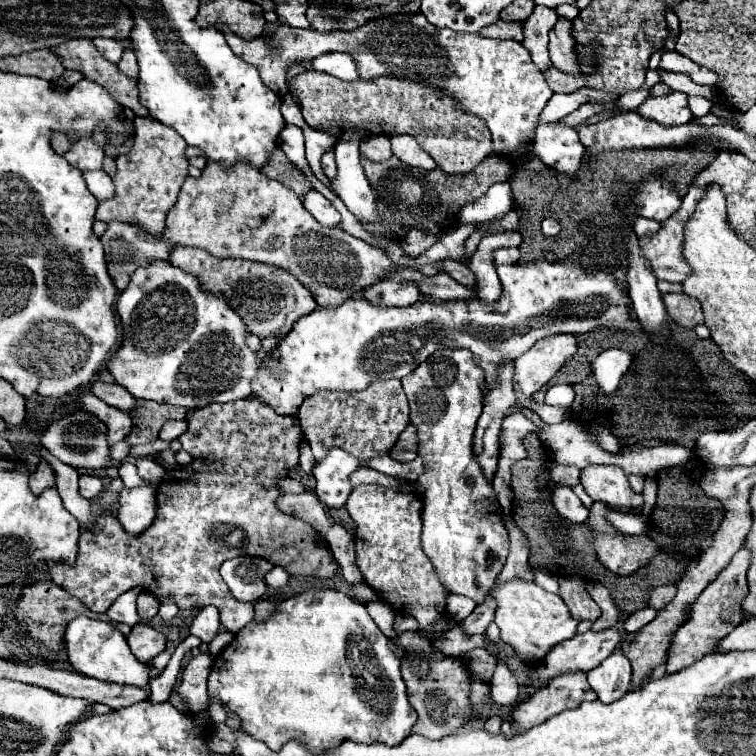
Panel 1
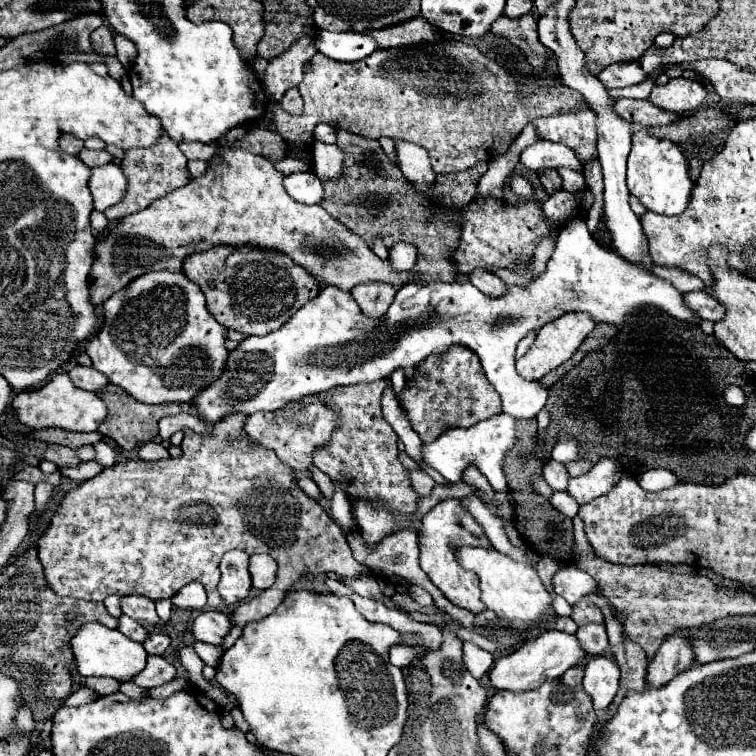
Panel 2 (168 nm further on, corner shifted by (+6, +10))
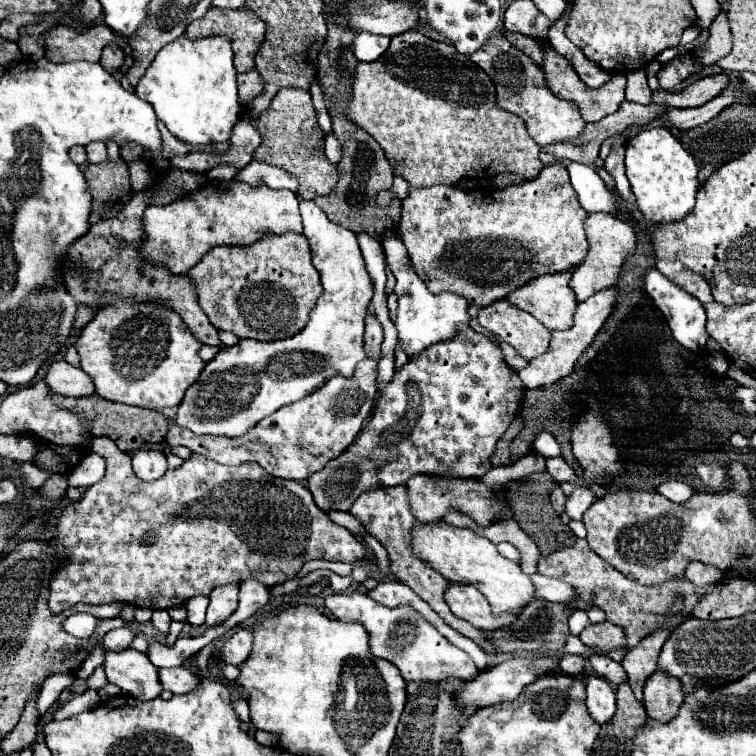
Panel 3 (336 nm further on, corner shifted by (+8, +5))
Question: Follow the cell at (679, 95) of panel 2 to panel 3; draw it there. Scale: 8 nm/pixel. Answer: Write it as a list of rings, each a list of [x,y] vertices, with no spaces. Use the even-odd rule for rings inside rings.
[[[715,74],[715,76],[699,78],[697,82],[689,84],[681,92],[667,92],[659,88],[653,92],[653,102],[669,108],[695,108],[721,94],[727,82],[729,82],[727,74]]]

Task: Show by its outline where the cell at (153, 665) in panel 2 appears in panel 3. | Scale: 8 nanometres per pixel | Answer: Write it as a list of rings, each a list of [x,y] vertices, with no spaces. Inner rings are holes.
[[[179,666],[179,668],[167,668],[167,670],[161,668],[159,682],[163,690],[169,690],[173,694],[187,694],[199,684],[199,678],[191,670]]]

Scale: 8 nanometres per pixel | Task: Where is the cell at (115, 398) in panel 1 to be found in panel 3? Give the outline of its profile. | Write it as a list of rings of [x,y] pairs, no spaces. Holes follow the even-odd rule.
[[[57,360],[49,366],[49,372],[45,376],[45,382],[55,394],[61,396],[89,396],[95,392],[93,380],[81,370],[65,360]]]

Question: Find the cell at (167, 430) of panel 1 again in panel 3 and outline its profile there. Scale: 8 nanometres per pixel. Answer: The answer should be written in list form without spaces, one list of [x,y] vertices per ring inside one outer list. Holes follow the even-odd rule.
[[[367,310],[365,314],[365,348],[369,350],[369,360],[361,362],[355,376],[335,376],[329,382],[325,382],[319,390],[305,396],[303,400],[297,400],[293,404],[287,404],[279,408],[275,414],[263,418],[253,426],[249,432],[237,438],[225,438],[225,436],[197,436],[191,430],[185,430],[177,424],[173,424],[165,436],[167,446],[187,446],[189,450],[203,454],[219,464],[237,466],[243,462],[257,462],[263,466],[269,474],[277,478],[289,478],[297,482],[307,482],[311,474],[325,468],[325,464],[333,458],[337,458],[343,450],[347,450],[357,434],[361,432],[365,420],[371,414],[373,398],[377,394],[375,388],[375,376],[377,376],[377,350],[383,342],[383,326],[379,324],[377,316]]]

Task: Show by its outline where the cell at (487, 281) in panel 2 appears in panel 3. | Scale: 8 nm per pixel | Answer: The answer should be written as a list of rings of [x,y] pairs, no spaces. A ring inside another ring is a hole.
[[[573,268],[571,270],[565,270],[561,274],[547,274],[547,276],[535,278],[529,284],[525,284],[525,286],[509,292],[509,296],[505,296],[505,300],[509,304],[513,304],[513,306],[517,306],[517,308],[521,308],[525,312],[529,312],[531,316],[535,316],[549,330],[565,330],[565,328],[571,326],[573,314],[575,314],[575,306],[577,306],[575,294],[569,288],[571,274],[573,274]]]

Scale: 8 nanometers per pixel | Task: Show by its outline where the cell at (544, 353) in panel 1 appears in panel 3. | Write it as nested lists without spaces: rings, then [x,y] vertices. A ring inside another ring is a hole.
[[[605,288],[601,292],[595,292],[589,300],[577,304],[577,310],[575,310],[575,316],[573,316],[573,326],[569,330],[553,330],[547,352],[541,354],[541,356],[537,356],[537,358],[533,358],[533,360],[529,360],[529,364],[525,368],[517,370],[517,376],[521,378],[521,382],[523,382],[523,386],[527,390],[555,384],[557,380],[561,380],[561,378],[565,378],[565,376],[571,374],[573,364],[577,362],[577,358],[581,356],[581,352],[593,342],[595,334],[599,332],[599,328],[603,326],[603,322],[611,314],[613,304],[615,304],[615,296],[617,296],[615,288]]]

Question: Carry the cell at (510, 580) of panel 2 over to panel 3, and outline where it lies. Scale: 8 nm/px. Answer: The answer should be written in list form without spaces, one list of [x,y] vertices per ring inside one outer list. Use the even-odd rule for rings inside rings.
[[[431,522],[423,526],[419,524],[413,530],[413,554],[417,554],[421,560],[425,558],[425,562],[429,562],[429,566],[441,572],[447,580],[457,578],[463,584],[477,586],[489,604],[499,612],[517,614],[535,598],[535,586],[531,578],[521,572],[519,564],[503,558],[493,542],[477,536],[469,528],[457,528],[445,522]]]

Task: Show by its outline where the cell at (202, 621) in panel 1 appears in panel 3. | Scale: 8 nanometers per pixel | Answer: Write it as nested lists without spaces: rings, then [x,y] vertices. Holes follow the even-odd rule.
[[[239,628],[233,636],[225,638],[223,646],[221,646],[221,652],[217,656],[217,662],[219,664],[233,664],[233,666],[239,666],[251,652],[251,642],[253,642],[253,636],[249,630],[245,628]]]

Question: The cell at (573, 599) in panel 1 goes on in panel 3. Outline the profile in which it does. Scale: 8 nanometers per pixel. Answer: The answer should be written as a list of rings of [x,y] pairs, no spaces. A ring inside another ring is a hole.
[[[601,622],[601,624],[589,624],[581,634],[579,634],[581,642],[585,646],[593,646],[599,648],[601,652],[609,652],[611,648],[619,648],[625,646],[625,634],[619,626],[611,624],[611,622]]]

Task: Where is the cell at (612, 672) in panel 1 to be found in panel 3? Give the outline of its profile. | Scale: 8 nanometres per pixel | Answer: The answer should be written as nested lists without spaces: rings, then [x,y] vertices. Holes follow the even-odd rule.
[[[587,674],[585,686],[587,686],[587,710],[589,710],[589,714],[599,724],[609,722],[615,714],[615,708],[617,708],[615,688],[605,678],[601,678],[597,674]]]

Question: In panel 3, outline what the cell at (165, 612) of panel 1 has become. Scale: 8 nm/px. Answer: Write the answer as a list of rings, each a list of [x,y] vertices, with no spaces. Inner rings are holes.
[[[153,610],[153,618],[151,618],[153,626],[157,626],[159,630],[163,632],[169,632],[169,624],[171,624],[171,618],[165,610]]]

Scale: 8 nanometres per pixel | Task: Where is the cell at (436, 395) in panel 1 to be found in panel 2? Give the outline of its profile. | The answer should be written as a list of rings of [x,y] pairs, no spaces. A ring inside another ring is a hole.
[[[445,499],[441,503],[437,503],[425,517],[423,517],[423,533],[419,537],[419,549],[421,549],[421,569],[429,575],[429,579],[443,591],[443,595],[457,607],[463,607],[471,613],[481,613],[485,611],[485,605],[481,601],[481,589],[479,589],[479,577],[475,573],[469,573],[465,571],[459,563],[457,563],[457,557],[453,555],[453,549],[449,549],[449,543],[455,543],[455,545],[483,545],[483,547],[491,547],[489,539],[485,537],[485,531],[483,527],[459,505],[457,499]]]

